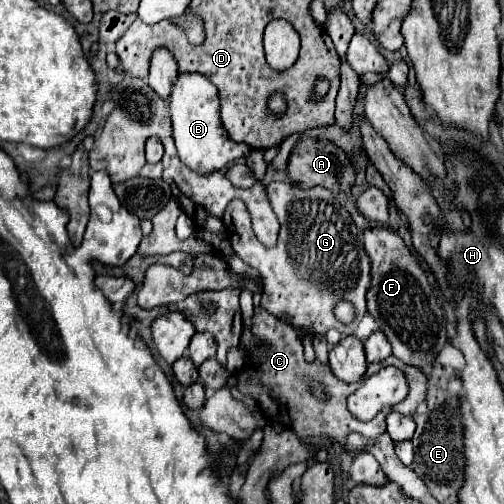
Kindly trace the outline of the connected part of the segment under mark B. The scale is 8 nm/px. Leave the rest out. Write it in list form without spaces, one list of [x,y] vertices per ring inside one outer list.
[[[179,73],[177,83],[173,85],[173,93],[169,97],[169,111],[173,117],[173,139],[179,153],[179,159],[187,163],[199,175],[209,175],[225,169],[231,161],[249,157],[251,149],[243,143],[235,143],[223,131],[223,123],[219,117],[219,97],[213,83],[209,83],[199,73]]]

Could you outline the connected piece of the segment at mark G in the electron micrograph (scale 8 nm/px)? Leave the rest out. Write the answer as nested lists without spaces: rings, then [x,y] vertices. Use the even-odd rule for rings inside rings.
[[[277,181],[267,185],[269,201],[281,221],[279,241],[275,247],[263,247],[253,233],[247,207],[235,200],[225,209],[223,225],[237,255],[263,277],[261,305],[275,317],[291,315],[295,327],[311,327],[315,335],[325,335],[327,329],[339,327],[343,335],[353,335],[363,313],[367,311],[365,293],[369,289],[371,261],[361,243],[361,231],[339,199],[325,187],[303,191],[293,183]],[[349,301],[355,307],[355,319],[343,325],[335,319],[335,303]]]

